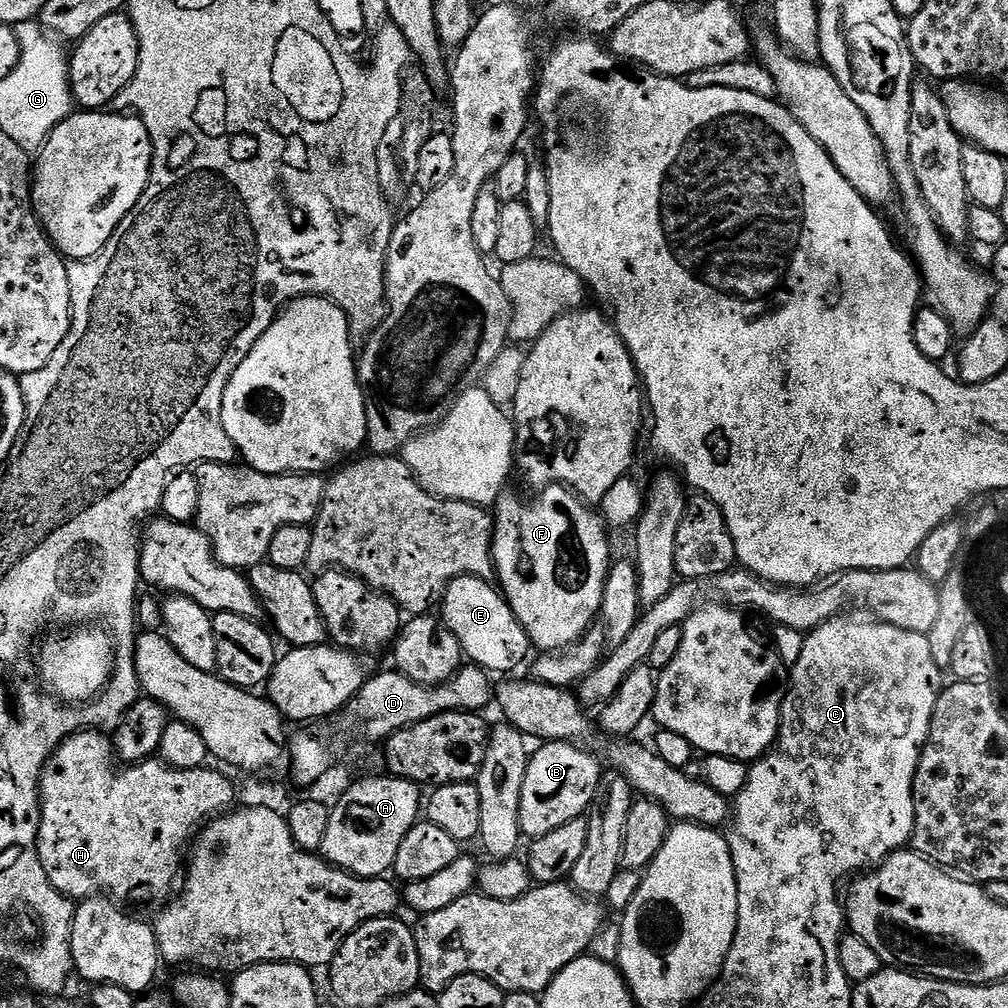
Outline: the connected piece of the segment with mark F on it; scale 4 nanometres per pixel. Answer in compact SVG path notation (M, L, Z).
M550 484L537 491L529 504L508 495L501 495L494 505L492 567L495 579L500 579L499 591L524 627L533 649L553 652L566 648L569 644L575 644L597 619L610 567L609 529L597 513L597 517L592 513L595 511L585 501L562 484Z

